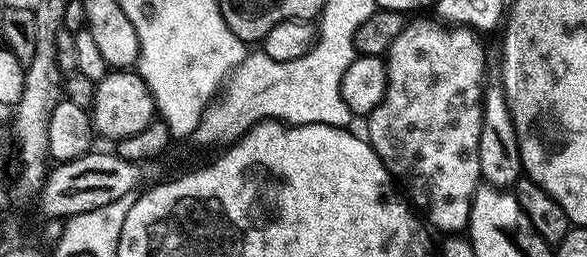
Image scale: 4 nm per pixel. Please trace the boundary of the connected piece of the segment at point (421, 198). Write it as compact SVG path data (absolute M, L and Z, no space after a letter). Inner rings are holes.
M410 19L406 23L403 34L399 34L399 38L395 38L395 42L391 42L387 53L387 63L385 69L389 75L389 85L383 94L383 102L379 102L379 106L375 106L375 110L369 113L367 117L366 137L369 144L379 154L380 160L388 169L391 176L404 188L408 199L412 205L419 209L423 214L427 214L428 220L439 230L447 234L453 234L468 227L470 203L473 201L473 192L481 182L481 171L479 170L479 133L481 126L481 94L485 86L485 70L487 67L487 51L481 45L482 37L478 33L469 28L460 26L444 26L442 23L430 20L413 20Z

